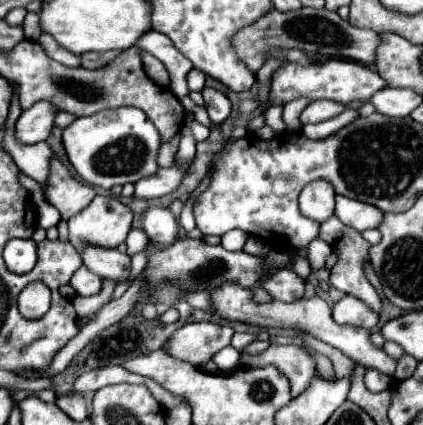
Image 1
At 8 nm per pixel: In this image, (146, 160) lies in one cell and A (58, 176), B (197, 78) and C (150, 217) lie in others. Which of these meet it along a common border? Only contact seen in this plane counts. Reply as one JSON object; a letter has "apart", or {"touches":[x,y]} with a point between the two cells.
{"A":{"touches":[88,183]},"B":"apart","C":"apart"}

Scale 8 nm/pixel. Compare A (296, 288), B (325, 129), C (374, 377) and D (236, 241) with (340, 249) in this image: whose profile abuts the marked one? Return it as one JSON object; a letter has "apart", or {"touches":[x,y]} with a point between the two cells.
{"A":"apart","B":"apart","C":"apart","D":"apart"}

